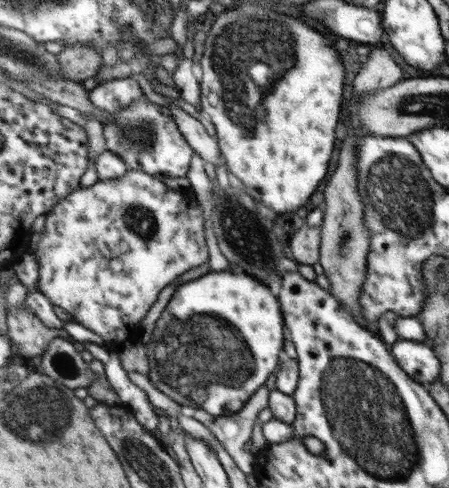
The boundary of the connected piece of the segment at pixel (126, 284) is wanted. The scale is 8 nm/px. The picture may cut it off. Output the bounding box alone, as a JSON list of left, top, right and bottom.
[32,169,209,346]

